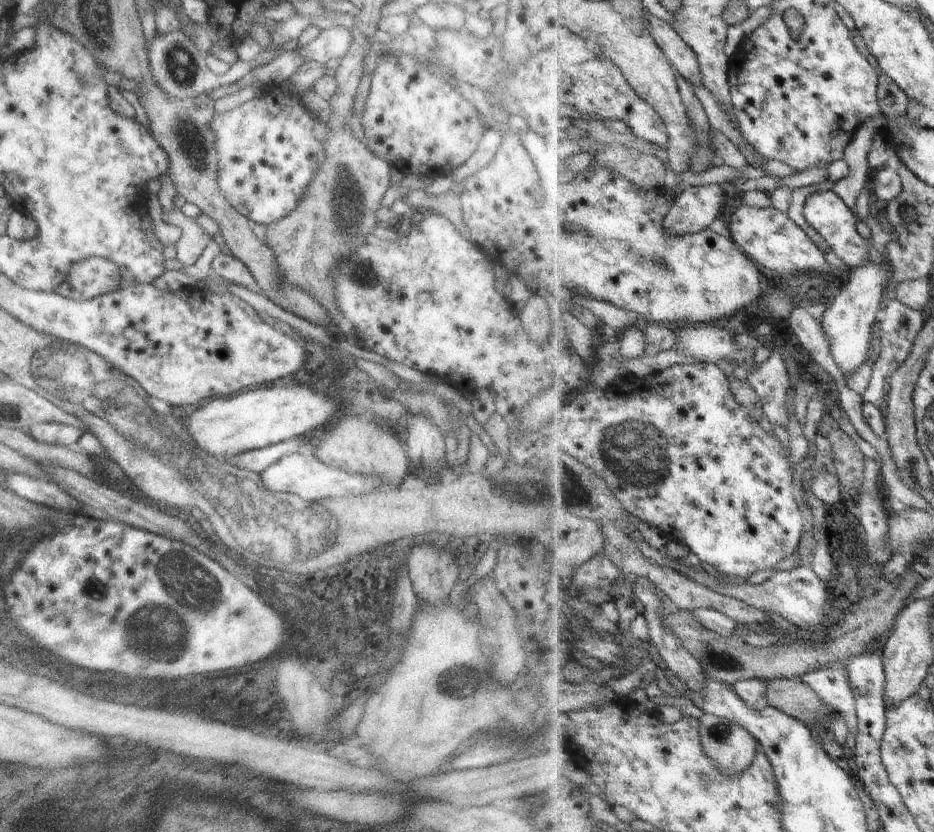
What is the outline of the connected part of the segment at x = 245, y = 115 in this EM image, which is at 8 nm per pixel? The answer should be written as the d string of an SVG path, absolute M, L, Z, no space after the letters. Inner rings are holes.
M266 88L262 93L248 102L242 103L227 112L213 114L209 130L213 134L213 153L217 164L217 188L231 208L253 224L267 226L281 216L287 216L289 210L303 196L303 188L311 180L315 166L323 158L323 140L329 138L326 123L317 120L316 114L306 107L293 108L292 95L296 92L278 92Z

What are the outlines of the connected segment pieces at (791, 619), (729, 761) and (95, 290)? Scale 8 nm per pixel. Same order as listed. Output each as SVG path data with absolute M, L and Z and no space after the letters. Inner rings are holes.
M811 563L799 566L796 569L773 574L761 584L727 584L727 582L719 582L719 578L707 574L702 569L691 568L691 566L681 566L677 564L676 568L681 575L689 576L689 579L696 581L698 584L708 587L714 592L737 598L753 606L754 608L779 613L781 617L797 628L806 628L807 630L815 630L815 628L823 628L829 622L829 612L831 612L832 601L841 593L839 587L823 583Z
M704 713L700 718L703 748L729 776L739 776L751 766L759 742L747 728L733 720Z
M89 256L87 260L71 264L67 278L55 288L55 292L67 299L89 300L97 294L117 291L117 284L119 284L117 266L111 264L111 260Z

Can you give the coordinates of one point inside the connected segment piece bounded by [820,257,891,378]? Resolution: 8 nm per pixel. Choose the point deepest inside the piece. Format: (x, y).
(847, 323)

